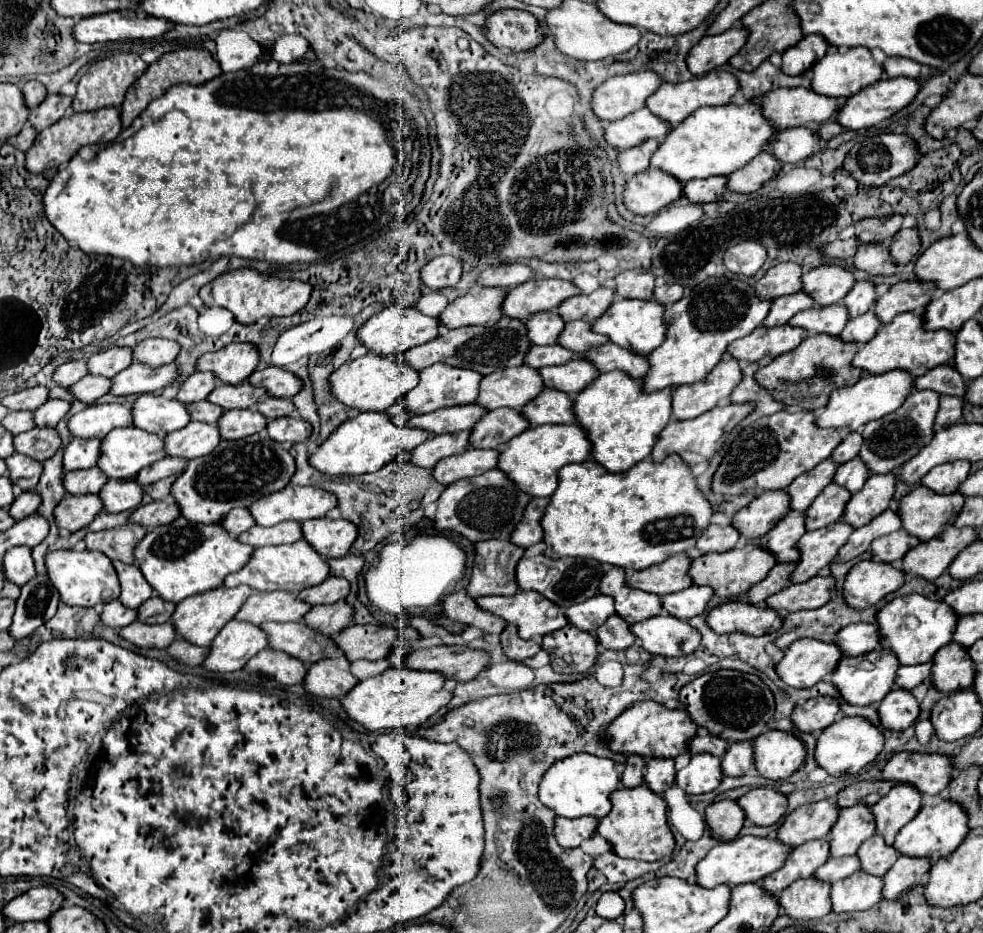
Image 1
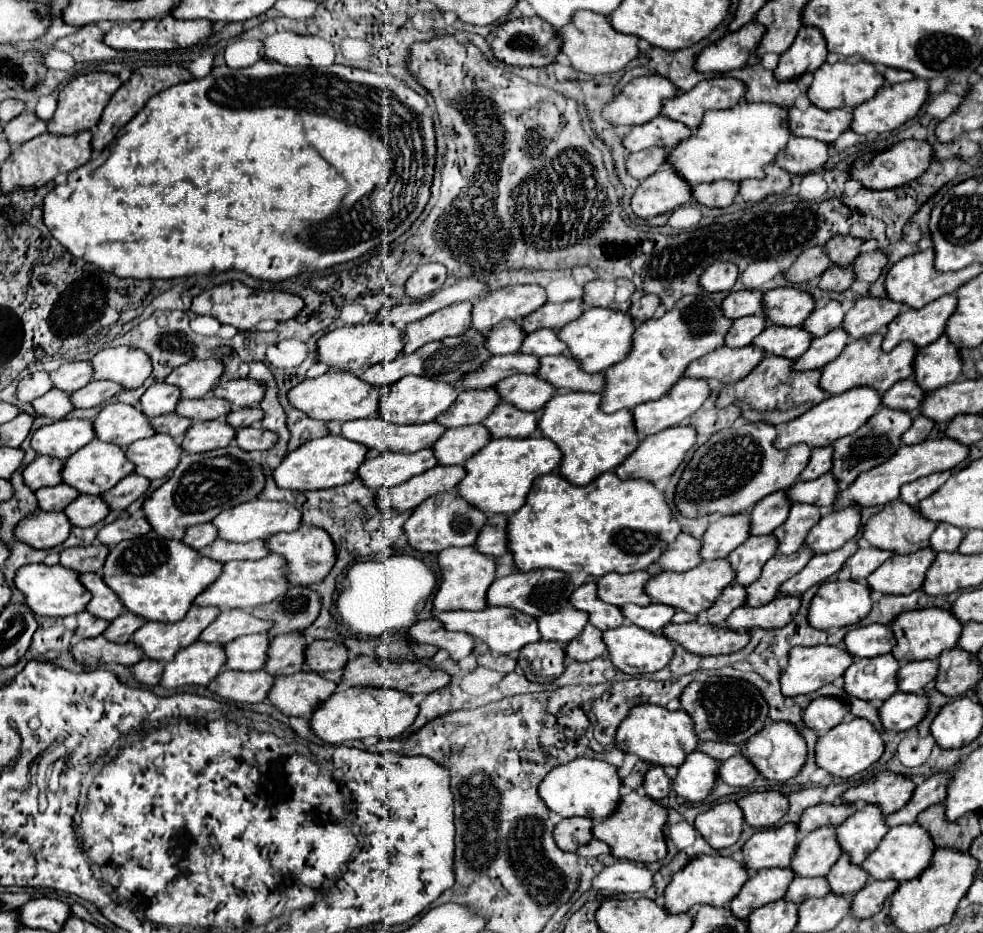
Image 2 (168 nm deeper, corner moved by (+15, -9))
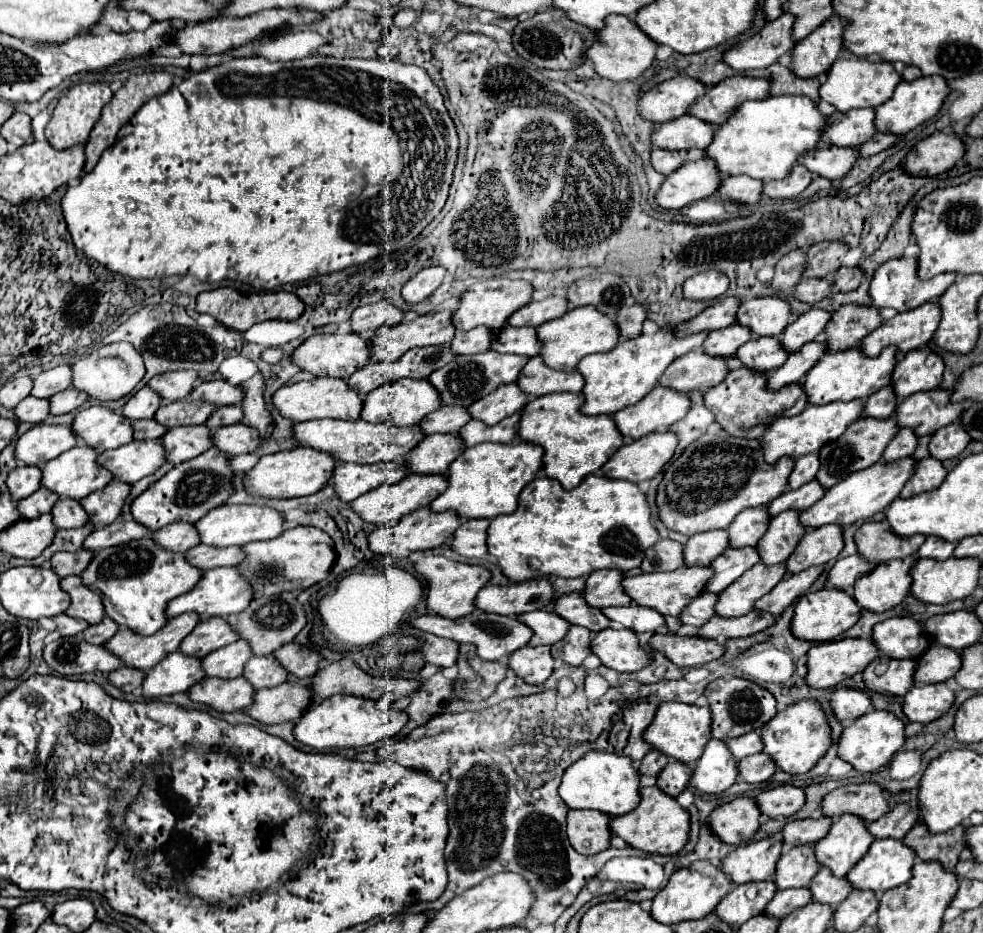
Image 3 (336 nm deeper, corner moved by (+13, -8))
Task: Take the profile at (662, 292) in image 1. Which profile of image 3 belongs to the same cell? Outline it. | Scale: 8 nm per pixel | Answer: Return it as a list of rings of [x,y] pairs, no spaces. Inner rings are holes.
[[[632,304],[632,306],[624,306],[618,312],[616,324],[620,328],[620,334],[624,338],[634,338],[642,332],[642,322],[646,320],[646,306],[644,304]]]

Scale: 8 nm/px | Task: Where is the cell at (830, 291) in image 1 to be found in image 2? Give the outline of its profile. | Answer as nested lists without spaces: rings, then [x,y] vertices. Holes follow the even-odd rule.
[[[780,287],[770,289],[762,295],[766,323],[780,327],[796,327],[802,325],[804,319],[814,311],[814,299],[796,287]]]

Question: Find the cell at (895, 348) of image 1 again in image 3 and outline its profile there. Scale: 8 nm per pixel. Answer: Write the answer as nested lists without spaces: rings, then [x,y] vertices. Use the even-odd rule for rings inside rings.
[[[888,346],[886,350],[882,350],[878,358],[862,354],[862,348],[826,352],[820,358],[820,362],[806,374],[804,392],[808,394],[810,404],[830,404],[836,400],[854,400],[854,398],[866,400],[870,394],[890,384],[890,370],[894,370],[896,362],[898,362],[896,346]]]

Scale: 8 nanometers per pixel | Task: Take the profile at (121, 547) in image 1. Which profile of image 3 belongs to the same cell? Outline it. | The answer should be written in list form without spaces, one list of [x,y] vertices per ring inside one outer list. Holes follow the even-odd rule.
[[[80,548],[76,552],[56,552],[52,556],[52,570],[60,578],[82,574],[82,570],[86,570],[86,564],[90,564],[90,558],[94,558],[94,552],[88,552],[86,548]]]

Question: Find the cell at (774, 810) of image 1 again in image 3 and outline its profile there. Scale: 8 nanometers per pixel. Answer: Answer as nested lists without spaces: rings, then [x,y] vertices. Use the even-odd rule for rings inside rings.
[[[778,786],[760,792],[756,798],[758,810],[768,818],[786,818],[804,806],[804,792],[796,786]]]

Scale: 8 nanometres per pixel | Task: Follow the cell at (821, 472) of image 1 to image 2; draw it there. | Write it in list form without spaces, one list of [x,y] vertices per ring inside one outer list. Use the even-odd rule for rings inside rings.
[[[786,493],[780,495],[768,495],[760,499],[750,511],[750,535],[770,535],[784,519],[788,517],[790,505],[786,499]]]

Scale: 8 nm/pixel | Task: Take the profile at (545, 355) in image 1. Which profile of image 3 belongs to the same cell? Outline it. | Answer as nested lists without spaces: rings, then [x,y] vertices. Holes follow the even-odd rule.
[[[490,350],[490,352],[474,354],[474,356],[458,356],[450,364],[436,370],[428,380],[440,392],[442,404],[470,406],[478,398],[484,398],[486,394],[490,394],[496,386],[506,384],[506,382],[516,382],[518,374],[522,372],[522,366],[526,366],[526,362],[528,362],[528,358],[514,356],[514,354],[498,354],[498,352]]]

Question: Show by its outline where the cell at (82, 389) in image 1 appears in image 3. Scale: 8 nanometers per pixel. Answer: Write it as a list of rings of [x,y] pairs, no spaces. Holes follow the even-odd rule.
[[[28,396],[14,410],[16,410],[16,418],[20,422],[40,424],[40,422],[44,422],[50,416],[50,400]]]

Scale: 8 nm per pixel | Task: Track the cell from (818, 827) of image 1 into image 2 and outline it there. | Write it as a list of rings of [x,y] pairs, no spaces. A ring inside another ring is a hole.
[[[784,825],[754,833],[742,847],[742,865],[748,871],[788,867],[796,849],[796,825]]]

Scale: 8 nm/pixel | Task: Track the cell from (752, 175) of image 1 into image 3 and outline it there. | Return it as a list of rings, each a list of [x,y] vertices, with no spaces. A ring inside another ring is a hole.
[[[796,164],[794,170],[790,170],[790,174],[786,178],[776,180],[776,182],[766,182],[764,190],[762,190],[762,196],[792,198],[792,196],[800,194],[812,182],[812,178],[814,178],[812,172],[808,172],[804,166]]]

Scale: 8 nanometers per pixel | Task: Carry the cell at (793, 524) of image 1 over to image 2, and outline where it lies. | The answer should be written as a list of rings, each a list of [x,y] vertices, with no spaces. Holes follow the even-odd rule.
[[[764,535],[764,537],[748,537],[746,543],[742,543],[738,549],[734,549],[728,555],[730,567],[736,573],[736,583],[738,585],[748,585],[760,575],[760,567],[776,553],[778,543],[774,535]]]

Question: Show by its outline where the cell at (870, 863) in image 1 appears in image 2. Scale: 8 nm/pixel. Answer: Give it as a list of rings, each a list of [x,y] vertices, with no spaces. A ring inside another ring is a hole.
[[[842,855],[832,865],[830,873],[826,875],[826,881],[828,881],[828,887],[832,893],[852,897],[852,893],[858,893],[866,885],[868,873],[864,873],[862,867],[852,867],[848,863],[848,859],[844,859],[844,855]]]

